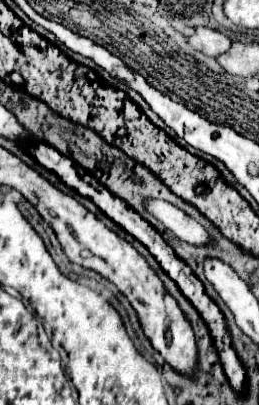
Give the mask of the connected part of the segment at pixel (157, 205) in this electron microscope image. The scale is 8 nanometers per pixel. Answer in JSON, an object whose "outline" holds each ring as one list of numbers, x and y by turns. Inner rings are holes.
{"outline":[[145,199,143,207,161,221,169,231,173,231,179,239,191,243,191,245,207,245,211,241,209,233,199,225,195,219,191,219,187,213,177,209,175,205,161,201,161,199]]}

